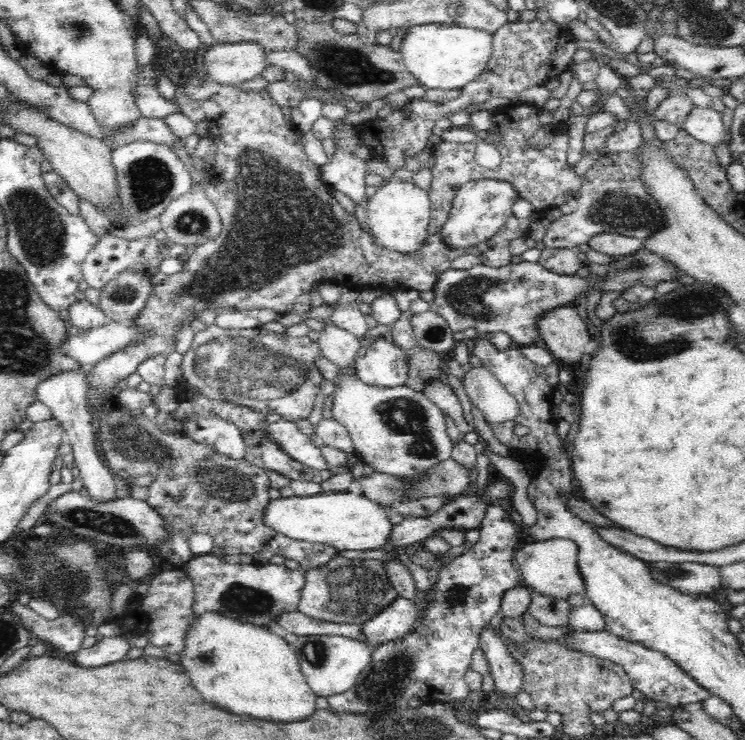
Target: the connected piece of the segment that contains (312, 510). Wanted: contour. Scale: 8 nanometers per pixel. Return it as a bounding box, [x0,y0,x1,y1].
[266,491,394,552]

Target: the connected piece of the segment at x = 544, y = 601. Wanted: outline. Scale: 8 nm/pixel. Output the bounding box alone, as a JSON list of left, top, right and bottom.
[525,585,572,626]

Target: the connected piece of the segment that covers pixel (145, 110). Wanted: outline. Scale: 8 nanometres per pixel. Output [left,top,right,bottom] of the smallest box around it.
[133,82,181,119]

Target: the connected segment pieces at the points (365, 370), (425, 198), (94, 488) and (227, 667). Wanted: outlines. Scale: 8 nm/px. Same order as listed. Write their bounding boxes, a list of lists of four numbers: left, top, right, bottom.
[[355,336,408,388],[365,175,431,253],[37,368,117,505],[179,611,317,723]]

